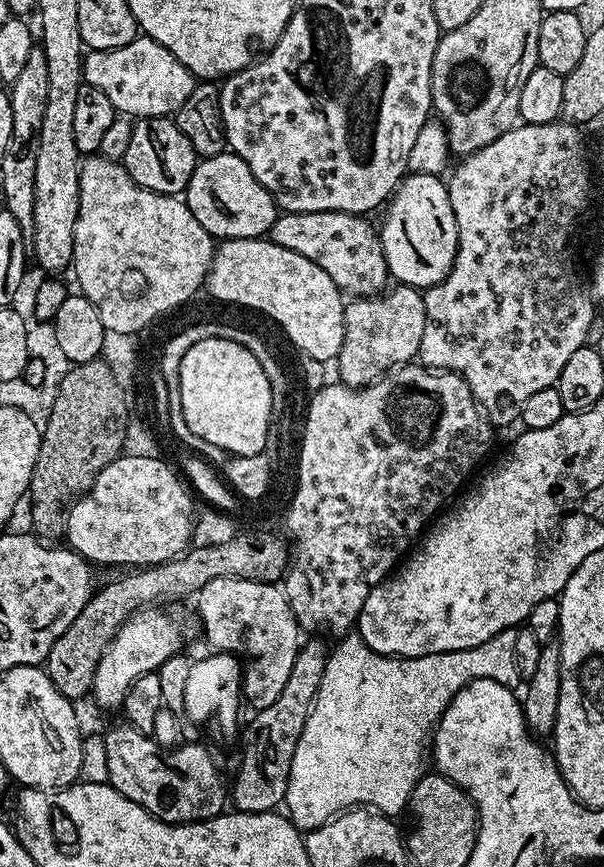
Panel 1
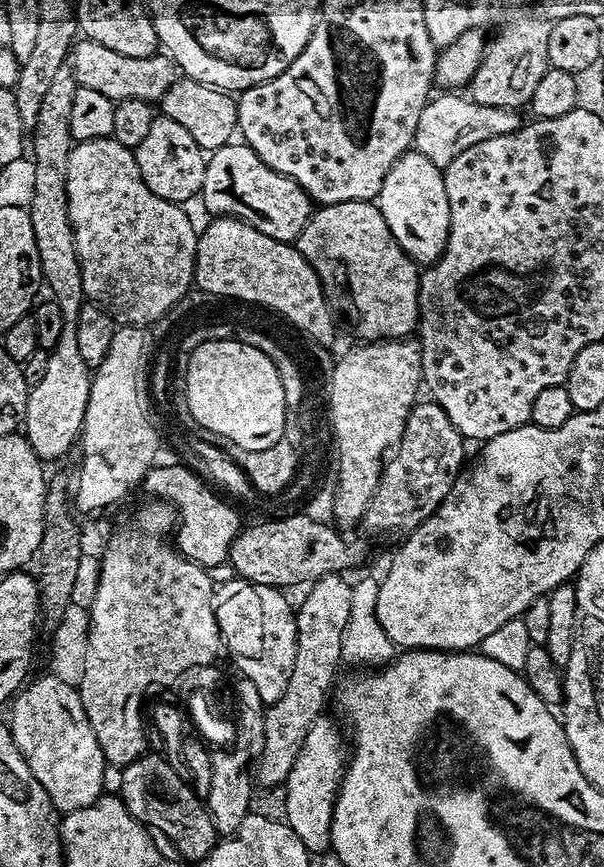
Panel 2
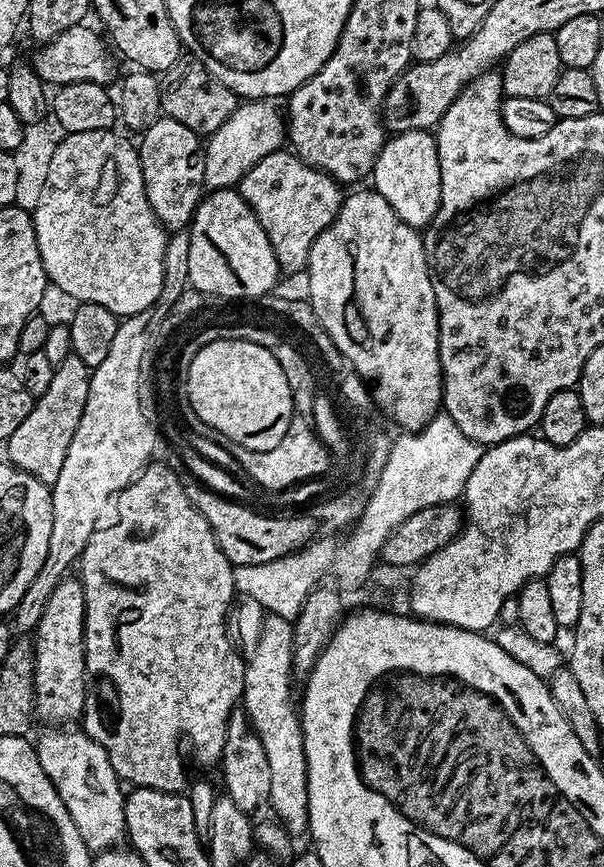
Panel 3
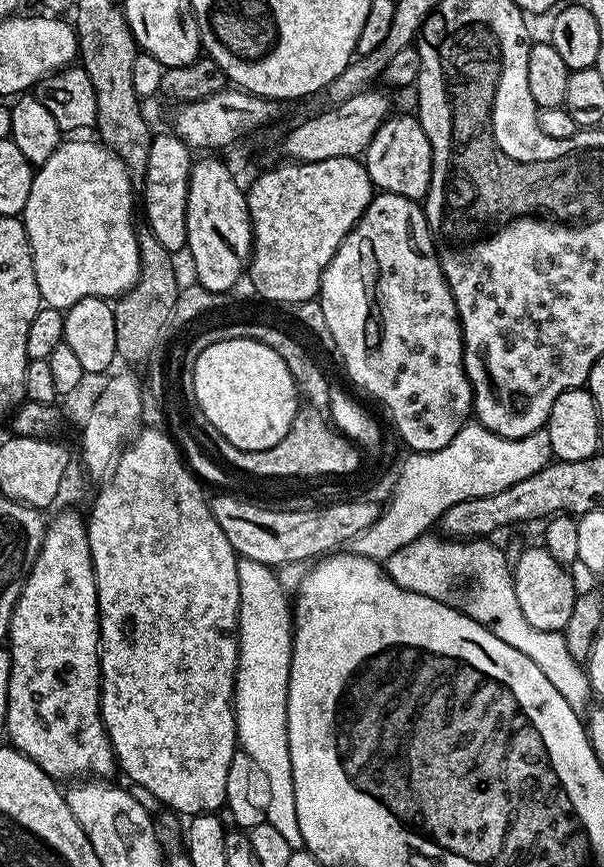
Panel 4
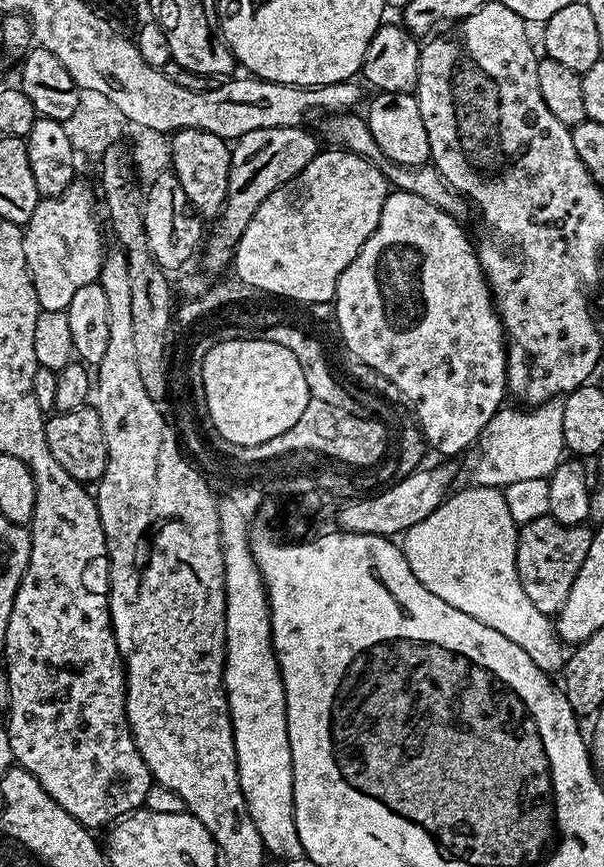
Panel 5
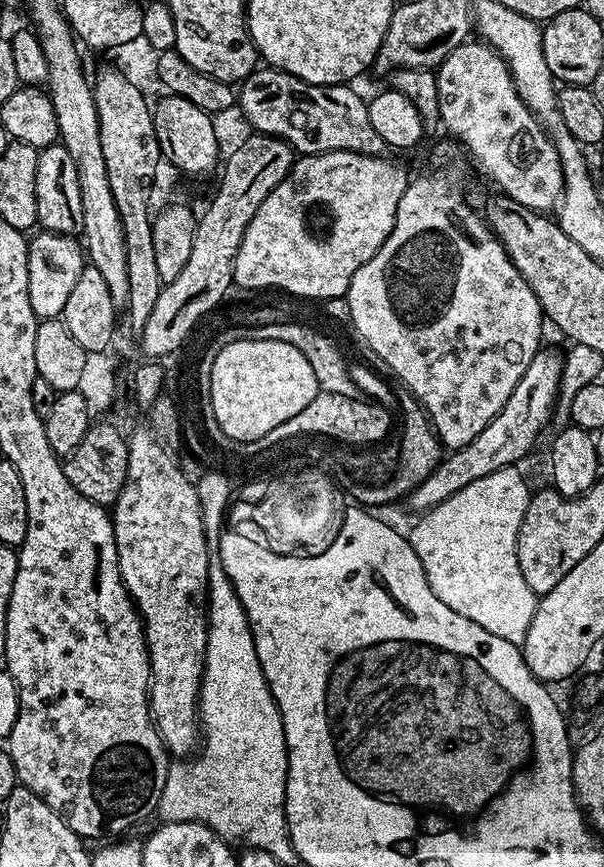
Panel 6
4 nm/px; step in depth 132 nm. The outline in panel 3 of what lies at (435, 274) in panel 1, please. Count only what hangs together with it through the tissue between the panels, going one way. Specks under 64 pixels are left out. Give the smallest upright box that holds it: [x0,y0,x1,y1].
[370,130,442,230]

